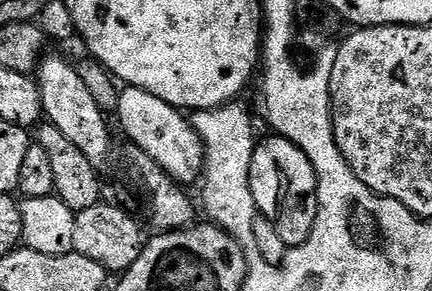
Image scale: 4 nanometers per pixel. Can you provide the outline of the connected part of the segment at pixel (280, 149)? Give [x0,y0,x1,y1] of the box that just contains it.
[251,135,317,248]

